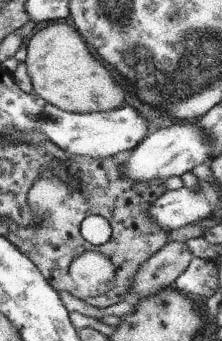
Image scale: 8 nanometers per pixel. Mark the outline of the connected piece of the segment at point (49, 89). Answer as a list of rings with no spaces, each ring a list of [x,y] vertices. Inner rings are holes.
[[[56,22],[43,28],[30,38],[26,48],[25,63],[33,92],[46,102],[78,114],[110,112],[126,104],[124,87],[92,56],[85,39],[72,25]]]

